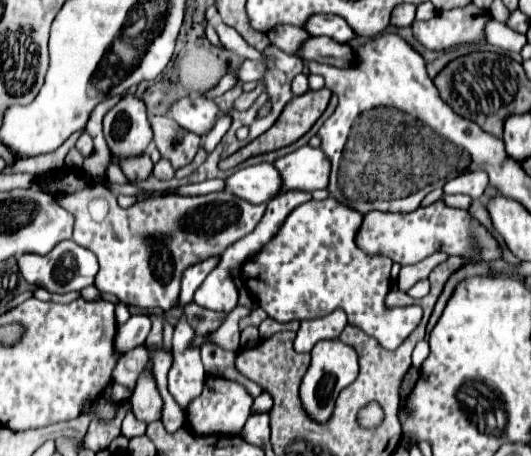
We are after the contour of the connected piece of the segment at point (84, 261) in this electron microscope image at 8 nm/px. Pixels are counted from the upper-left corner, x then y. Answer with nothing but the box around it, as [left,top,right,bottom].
[18,240,98,294]

